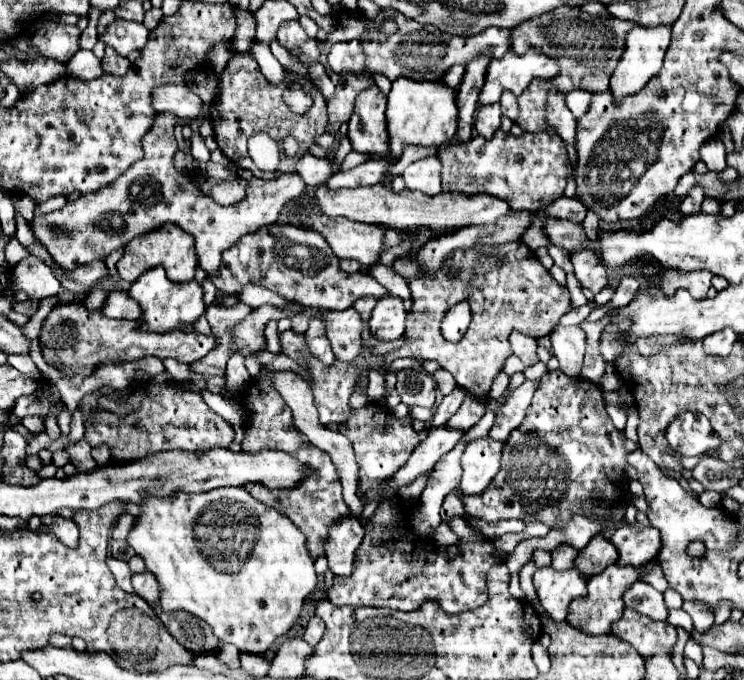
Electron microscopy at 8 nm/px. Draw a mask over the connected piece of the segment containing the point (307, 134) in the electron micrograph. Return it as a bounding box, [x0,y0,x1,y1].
[210,53,328,165]

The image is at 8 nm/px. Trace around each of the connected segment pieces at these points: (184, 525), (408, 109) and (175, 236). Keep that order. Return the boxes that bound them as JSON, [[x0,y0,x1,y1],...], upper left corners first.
[[128,487,318,655],[386,77,456,159],[118,225,196,283]]

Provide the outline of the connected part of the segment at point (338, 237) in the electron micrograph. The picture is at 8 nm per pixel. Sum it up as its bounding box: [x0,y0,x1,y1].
[298,213,384,267]

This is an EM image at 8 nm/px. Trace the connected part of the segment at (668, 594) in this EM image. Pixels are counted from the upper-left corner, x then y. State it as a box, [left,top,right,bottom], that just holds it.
[663,588,684,609]

